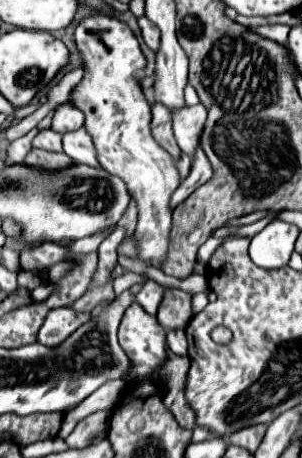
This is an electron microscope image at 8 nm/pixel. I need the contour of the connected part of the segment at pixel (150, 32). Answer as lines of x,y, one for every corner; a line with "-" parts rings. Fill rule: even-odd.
141,16
141,18
139,18
139,28
141,28
141,34
143,34
145,44
147,44
153,52
157,52
157,50
159,50
159,38
161,38
157,26
153,26
153,22
149,22
145,16

